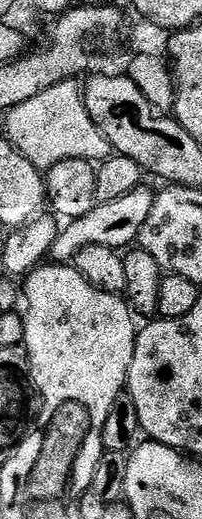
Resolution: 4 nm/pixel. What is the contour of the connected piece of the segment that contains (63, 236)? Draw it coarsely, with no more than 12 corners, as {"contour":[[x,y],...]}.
{"contour":[[142,183],[100,202],[58,232],[52,260],[72,262],[88,245],[128,250],[151,215]]}

